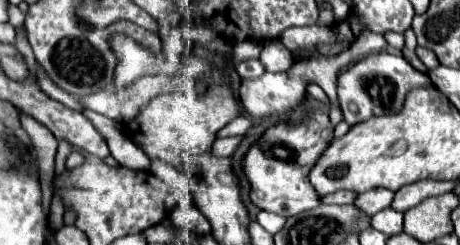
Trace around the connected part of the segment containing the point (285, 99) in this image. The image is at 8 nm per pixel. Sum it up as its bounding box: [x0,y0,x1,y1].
[240,32,387,127]

